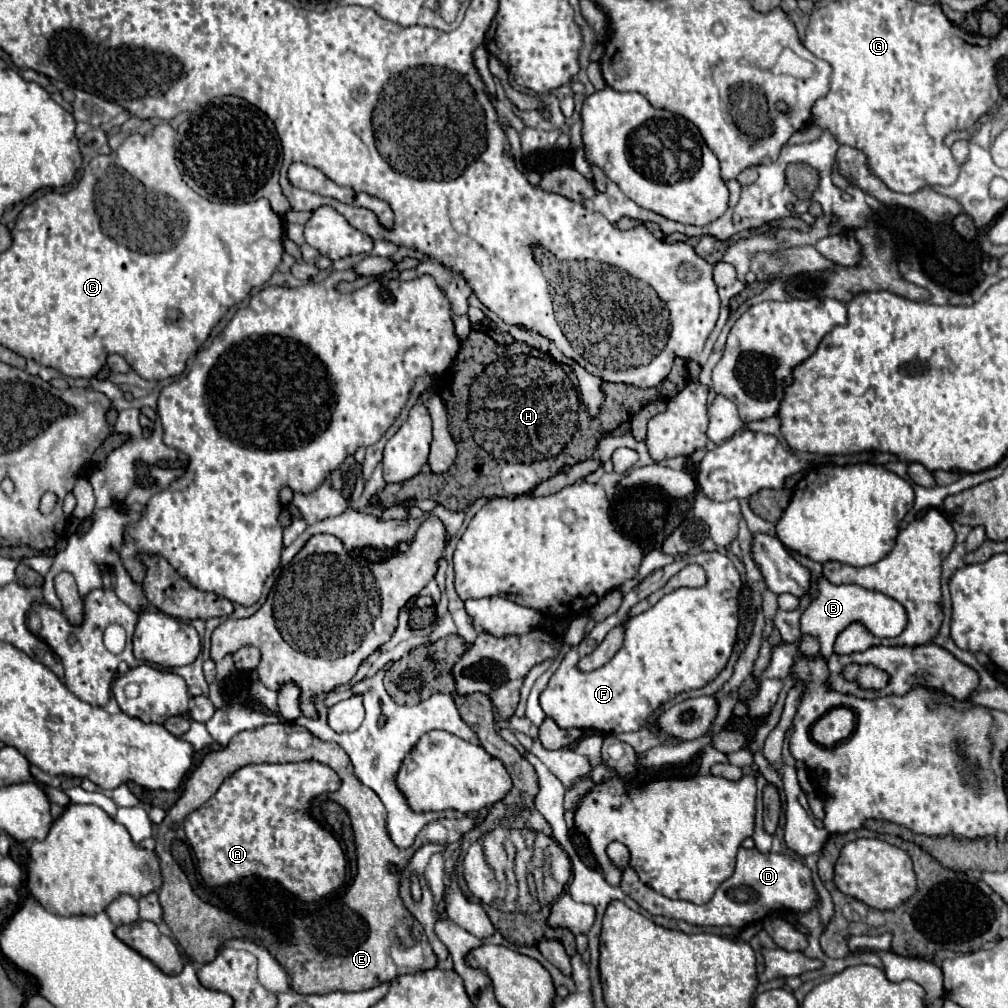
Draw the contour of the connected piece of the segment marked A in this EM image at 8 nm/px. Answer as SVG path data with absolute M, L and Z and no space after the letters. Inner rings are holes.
M304 761L298 764L248 764L232 772L218 792L196 812L192 812L186 822L186 838L196 854L198 870L204 882L212 888L236 886L242 884L244 878L260 876L270 882L282 884L290 894L294 894L300 902L318 902L328 896L344 882L346 860L338 840L310 814L312 802L318 794L336 792L342 786L340 776L326 764L317 761Z

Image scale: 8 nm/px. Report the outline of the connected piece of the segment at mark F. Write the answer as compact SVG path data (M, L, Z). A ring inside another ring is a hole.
M702 552L678 558L664 568L654 570L624 596L622 620L638 600L660 590L660 586L688 564L700 564L706 570L708 582L702 588L678 588L658 600L650 610L630 618L626 622L622 648L602 668L582 674L576 668L576 662L584 654L590 654L620 622L618 614L598 622L578 646L568 650L560 668L540 694L544 714L556 720L560 728L594 728L606 734L638 732L664 702L680 692L706 686L722 672L732 656L738 628L738 572L728 556L720 552Z

